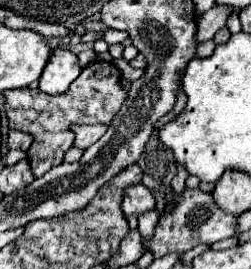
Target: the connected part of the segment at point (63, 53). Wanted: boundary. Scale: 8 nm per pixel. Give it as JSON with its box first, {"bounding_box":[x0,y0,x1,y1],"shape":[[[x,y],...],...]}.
{"bounding_box":[39,48,81,94],"shape":[[[55,48],[39,78],[39,88],[47,94],[61,94],[81,74],[81,70],[77,54],[67,48]]]}

